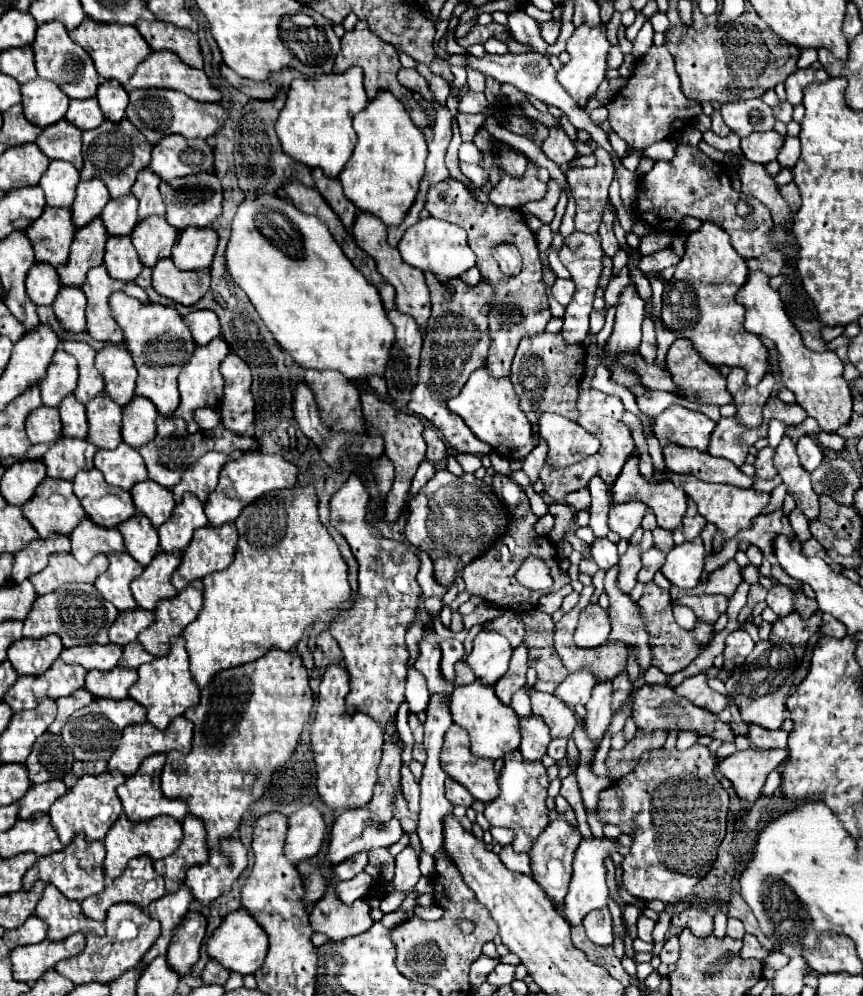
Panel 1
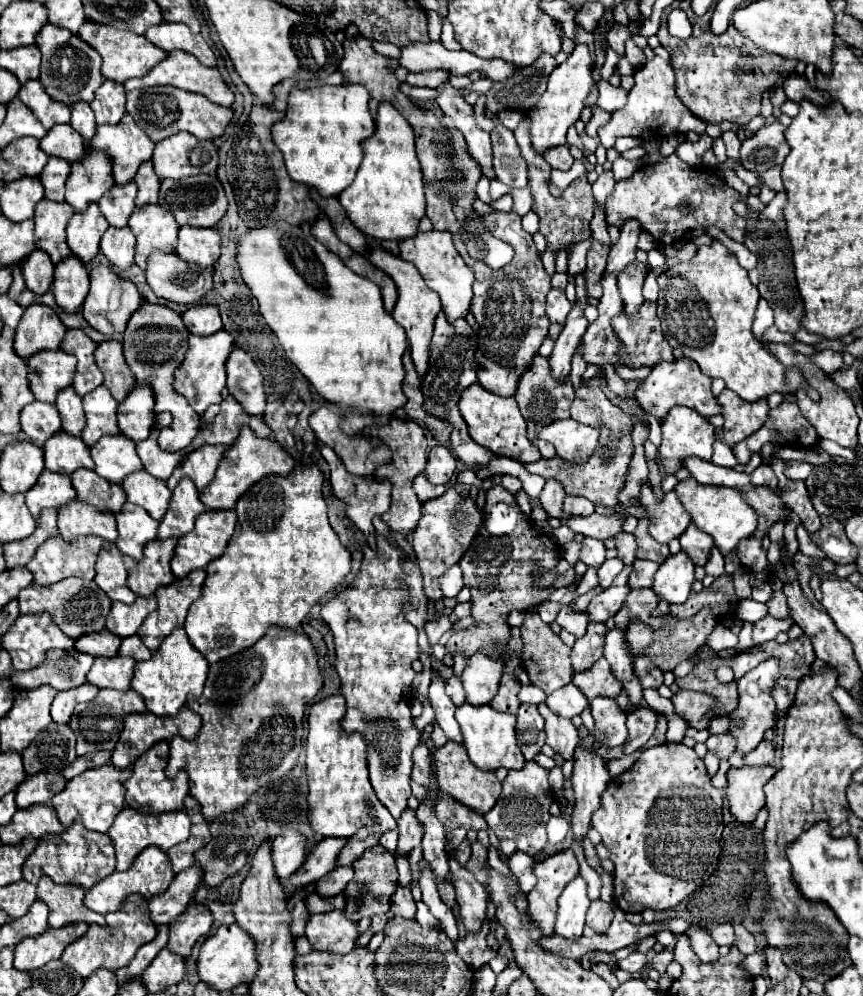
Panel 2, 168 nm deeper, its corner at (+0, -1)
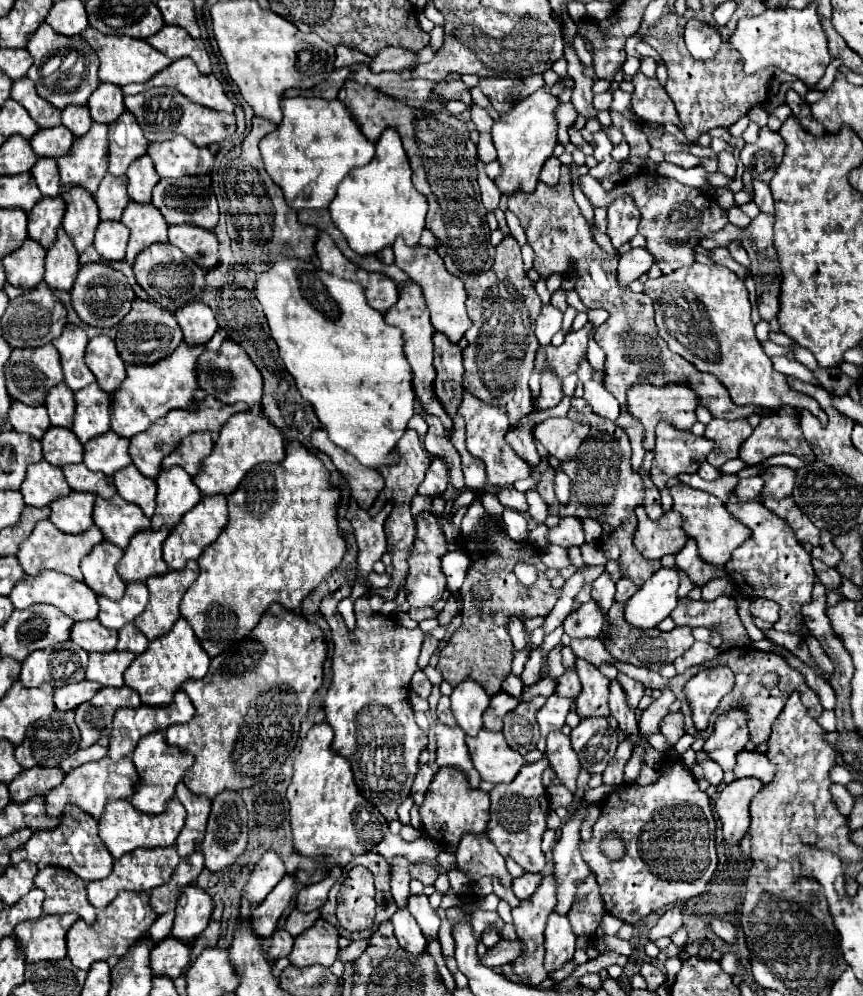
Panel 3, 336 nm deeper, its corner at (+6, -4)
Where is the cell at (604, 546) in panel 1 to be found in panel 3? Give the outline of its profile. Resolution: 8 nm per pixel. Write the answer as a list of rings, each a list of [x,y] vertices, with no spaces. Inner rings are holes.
[[[603,572],[593,582],[593,592],[591,592],[591,598],[597,602],[597,606],[603,612],[603,616],[609,612],[609,608],[613,604],[613,594],[615,594],[615,584],[613,584],[611,576],[607,572]]]

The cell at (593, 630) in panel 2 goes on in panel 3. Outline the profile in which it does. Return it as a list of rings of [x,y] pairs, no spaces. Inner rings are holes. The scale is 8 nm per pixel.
[[[575,670],[565,672],[565,674],[559,678],[559,684],[557,684],[555,694],[575,700],[575,698],[579,696],[579,692],[581,692],[581,682],[579,682],[579,678],[577,678],[577,672],[575,672]]]

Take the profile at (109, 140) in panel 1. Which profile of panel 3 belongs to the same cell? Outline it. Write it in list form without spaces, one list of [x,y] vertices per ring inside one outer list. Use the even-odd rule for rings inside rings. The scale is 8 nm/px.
[[[123,112],[115,122],[113,140],[109,144],[109,172],[113,176],[123,176],[129,162],[147,152],[149,142],[145,142],[143,130],[131,112]]]

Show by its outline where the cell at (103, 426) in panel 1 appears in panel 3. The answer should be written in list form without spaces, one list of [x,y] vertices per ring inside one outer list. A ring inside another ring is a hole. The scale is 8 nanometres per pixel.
[[[97,382],[89,384],[83,390],[75,392],[77,410],[75,410],[75,422],[73,432],[79,438],[79,442],[89,442],[91,438],[105,434],[111,430],[109,426],[109,394],[101,390]]]

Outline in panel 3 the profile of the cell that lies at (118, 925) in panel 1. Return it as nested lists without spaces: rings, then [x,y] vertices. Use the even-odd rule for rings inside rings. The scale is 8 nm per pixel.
[[[121,892],[117,898],[97,912],[97,922],[93,926],[87,926],[81,918],[69,928],[67,932],[67,956],[71,958],[73,966],[81,970],[89,970],[89,966],[97,960],[109,960],[111,956],[119,958],[123,956],[129,946],[147,934],[149,926],[155,922],[157,914],[149,904],[147,892]]]

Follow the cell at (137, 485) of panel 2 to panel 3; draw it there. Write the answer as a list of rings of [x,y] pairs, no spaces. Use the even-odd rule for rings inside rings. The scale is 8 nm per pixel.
[[[133,464],[125,466],[123,470],[117,470],[113,476],[113,482],[117,486],[117,492],[121,498],[125,498],[131,504],[137,504],[147,518],[155,512],[155,494],[157,486],[153,478],[143,476]]]

